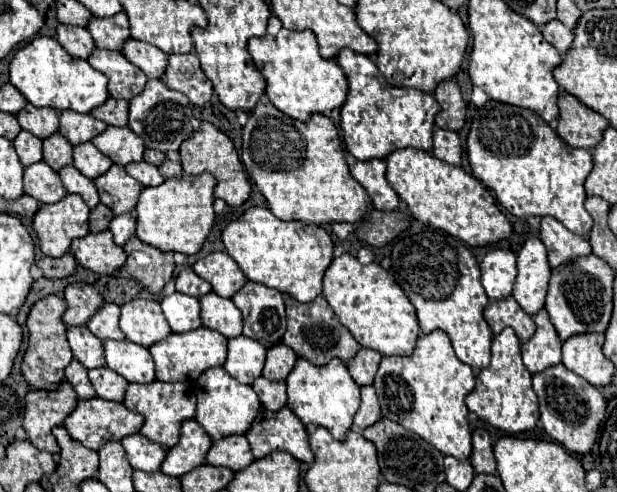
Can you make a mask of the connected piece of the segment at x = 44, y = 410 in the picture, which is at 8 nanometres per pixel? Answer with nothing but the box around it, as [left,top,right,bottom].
[24,382,78,454]

